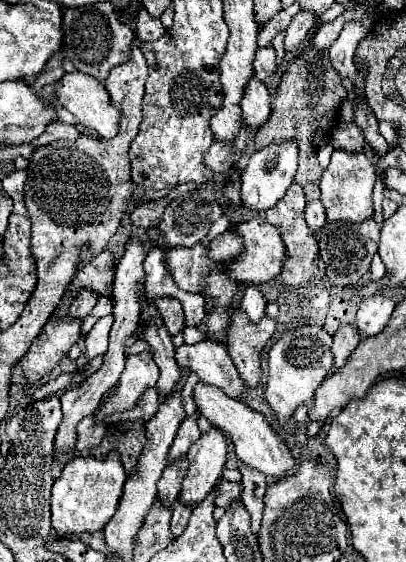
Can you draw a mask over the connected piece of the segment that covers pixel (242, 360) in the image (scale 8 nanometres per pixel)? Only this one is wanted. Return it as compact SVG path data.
M241 309L233 311L227 333L227 351L249 387L261 385L261 351L275 333L275 325L275 319L263 317L263 321L253 323Z

